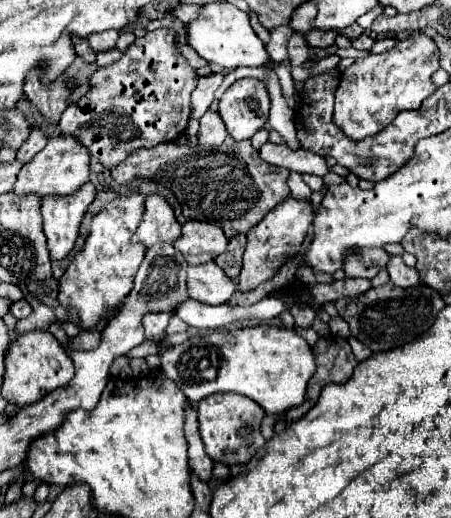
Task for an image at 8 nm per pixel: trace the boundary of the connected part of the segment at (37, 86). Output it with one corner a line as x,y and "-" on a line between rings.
77,56
65,74
57,76
53,82
49,82
49,86
41,86
41,76
37,70
33,70
33,74
25,78
25,94
41,110
47,122
59,122
63,110
89,90
87,78
95,72
95,68
97,64
83,62

